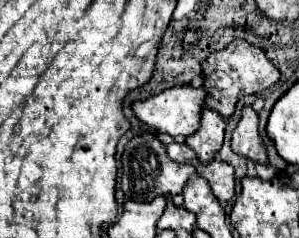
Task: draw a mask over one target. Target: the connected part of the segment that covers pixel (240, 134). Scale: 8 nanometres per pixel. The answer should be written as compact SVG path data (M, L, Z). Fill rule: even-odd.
M245 105L241 121L237 123L231 135L231 149L257 163L267 163L267 151L257 133L257 123L259 123L259 115L253 111L251 105Z

